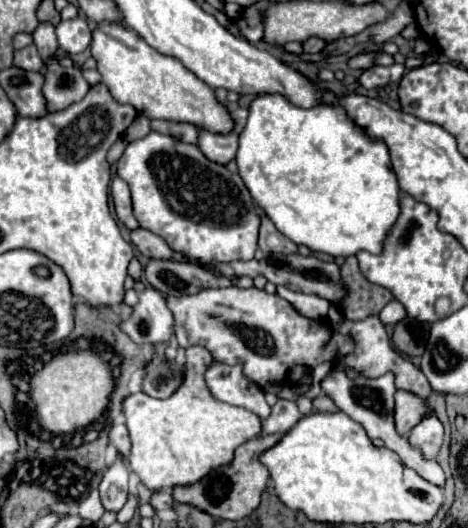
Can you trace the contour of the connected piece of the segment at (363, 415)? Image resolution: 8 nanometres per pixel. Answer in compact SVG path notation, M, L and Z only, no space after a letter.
M330 371L322 381L320 381L320 387L322 391L340 407L340 411L344 411L352 421L360 423L364 427L364 431L368 433L370 439L382 439L384 445L392 451L396 451L400 455L400 459L404 461L406 467L414 469L422 479L438 485L438 487L444 487L446 485L446 477L444 477L444 471L442 467L436 463L436 461L426 461L422 459L420 451L416 447L412 447L408 443L406 437L398 435L396 429L394 429L394 393L396 393L396 385L394 385L394 375L392 373L386 373L378 379L368 379L368 377L356 377L356 379L350 379L346 377L344 371Z

